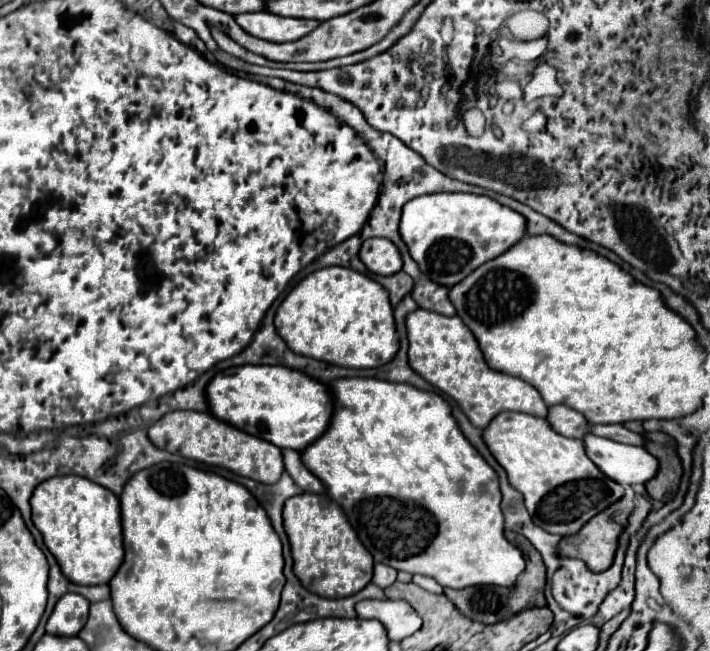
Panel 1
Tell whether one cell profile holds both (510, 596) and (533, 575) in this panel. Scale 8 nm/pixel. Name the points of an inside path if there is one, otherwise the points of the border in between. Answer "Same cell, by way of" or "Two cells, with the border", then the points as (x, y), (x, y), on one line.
Same cell, by way of (524, 589)

